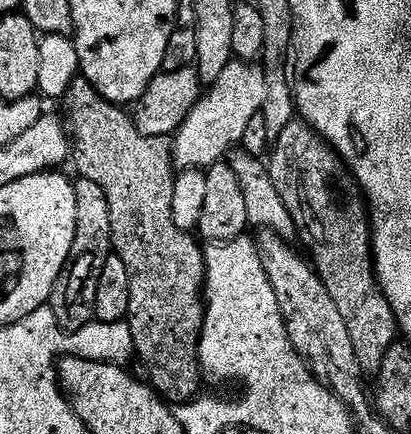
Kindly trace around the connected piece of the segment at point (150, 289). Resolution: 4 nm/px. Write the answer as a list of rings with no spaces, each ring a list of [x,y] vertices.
[[[85,77],[73,80],[65,95],[66,102],[65,118],[69,123],[78,177],[101,184],[105,200],[109,200],[111,245],[129,274],[129,310],[125,322],[131,327],[138,361],[143,361],[144,368],[151,373],[150,385],[160,398],[171,404],[189,402],[200,397],[199,385],[205,382],[199,364],[199,337],[203,331],[207,269],[200,239],[173,224],[173,184],[177,167],[172,139],[145,136],[136,128],[134,117],[123,111],[126,109],[122,105],[105,100]]]

